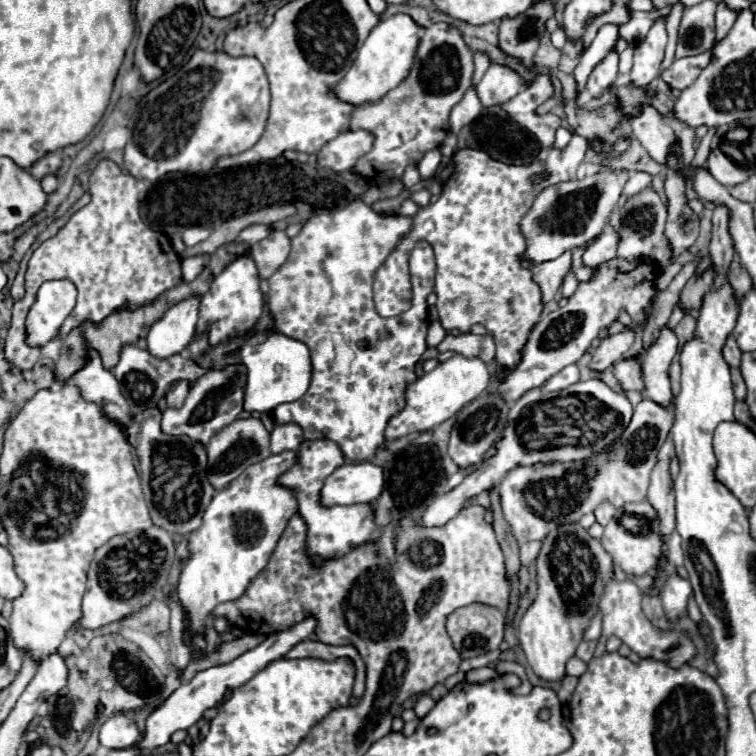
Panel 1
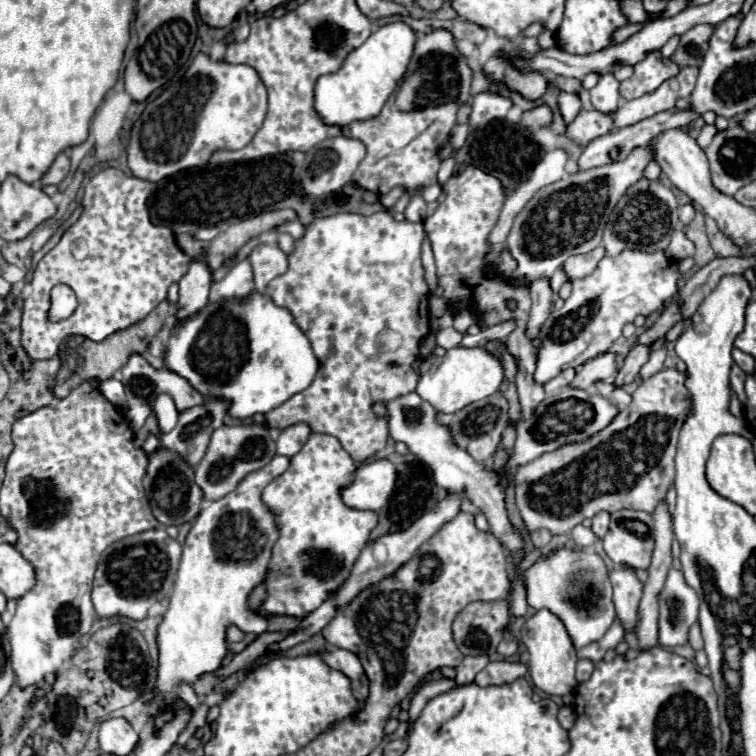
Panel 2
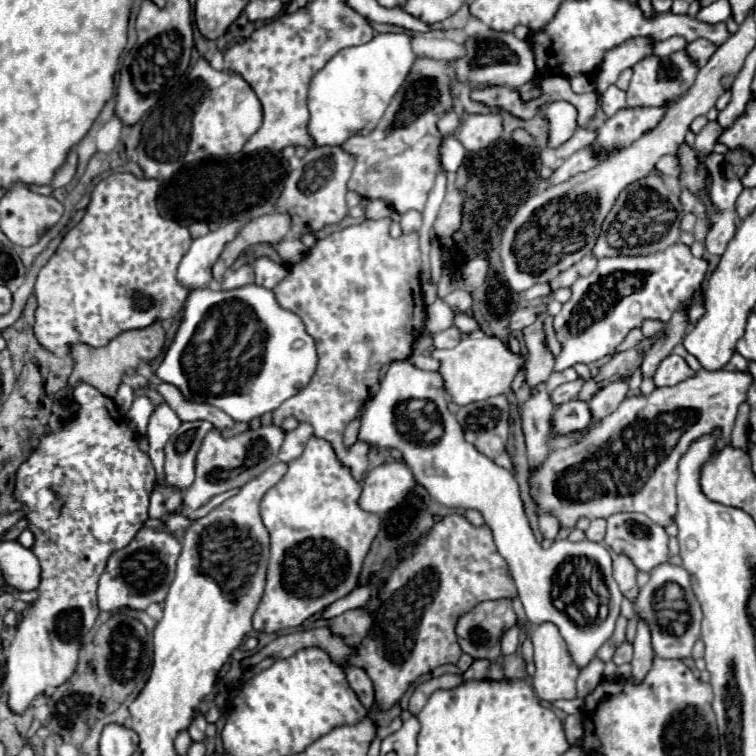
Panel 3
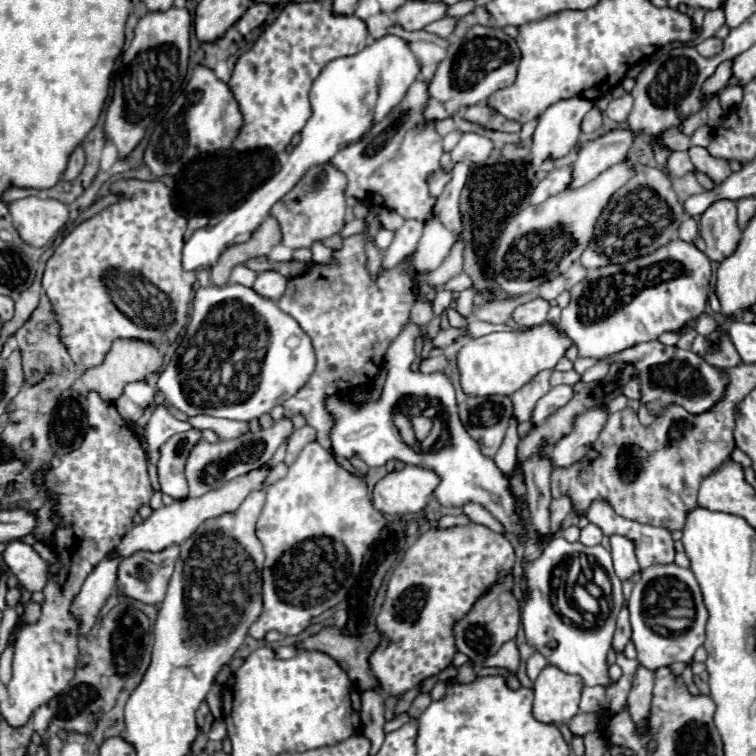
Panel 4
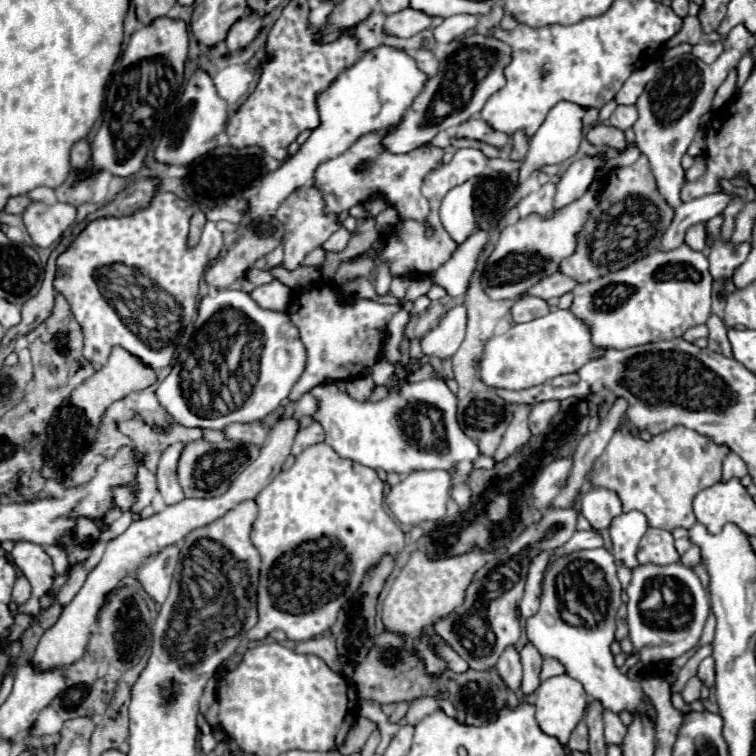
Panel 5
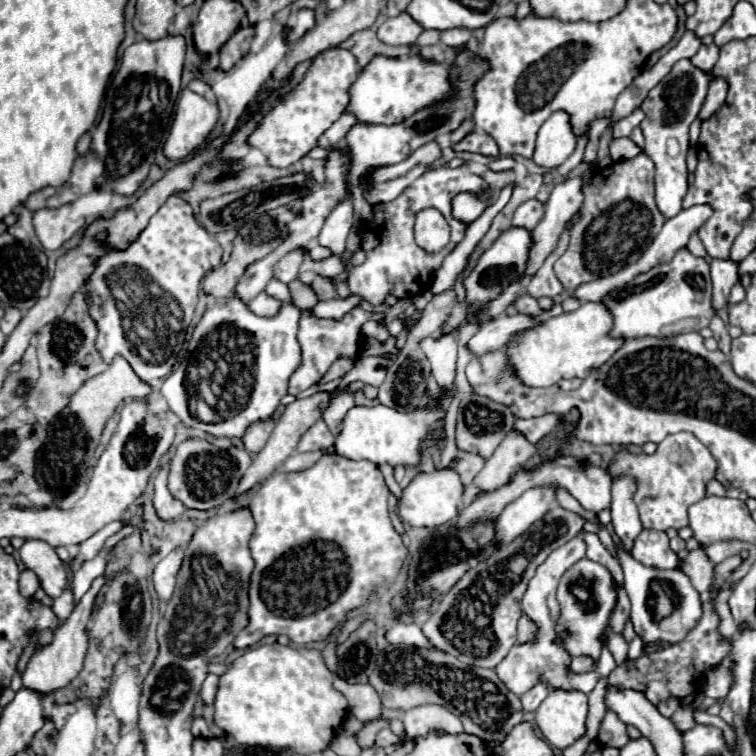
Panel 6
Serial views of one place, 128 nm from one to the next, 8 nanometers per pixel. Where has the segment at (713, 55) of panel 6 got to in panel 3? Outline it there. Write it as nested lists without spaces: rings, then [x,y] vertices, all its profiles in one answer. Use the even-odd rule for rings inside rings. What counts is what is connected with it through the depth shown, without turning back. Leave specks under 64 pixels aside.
[[[700,38],[700,40],[694,40],[692,44],[686,44],[686,52],[688,52],[688,56],[692,58],[692,62],[694,62],[698,68],[702,68],[702,66],[710,60],[710,56],[716,52],[716,46],[710,44],[708,40]]]

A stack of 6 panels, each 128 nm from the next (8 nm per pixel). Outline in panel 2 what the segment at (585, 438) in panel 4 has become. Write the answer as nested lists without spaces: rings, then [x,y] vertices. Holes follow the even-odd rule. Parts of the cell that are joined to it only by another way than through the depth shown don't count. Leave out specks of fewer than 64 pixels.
[[[636,344],[634,350],[626,356],[626,360],[624,360],[624,364],[622,364],[620,372],[618,372],[616,384],[624,386],[624,384],[632,382],[638,376],[640,368],[648,362],[648,358],[650,358],[650,346],[648,344]]]

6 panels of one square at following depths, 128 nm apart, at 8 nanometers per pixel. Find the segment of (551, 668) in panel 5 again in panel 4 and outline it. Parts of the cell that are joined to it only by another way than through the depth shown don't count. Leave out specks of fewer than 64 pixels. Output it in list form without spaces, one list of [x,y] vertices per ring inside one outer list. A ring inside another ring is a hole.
[[[534,652],[530,658],[528,658],[528,678],[530,680],[536,680],[536,676],[540,674],[540,670],[546,666],[546,660],[544,656],[540,656],[540,652]]]

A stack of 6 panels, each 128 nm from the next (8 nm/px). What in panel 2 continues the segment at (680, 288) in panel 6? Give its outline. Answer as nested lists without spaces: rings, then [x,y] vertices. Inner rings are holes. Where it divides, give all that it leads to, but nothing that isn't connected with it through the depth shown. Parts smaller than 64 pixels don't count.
[[[620,252],[618,256],[604,256],[590,276],[572,280],[574,290],[570,298],[566,298],[560,310],[552,310],[548,320],[544,322],[544,328],[540,330],[542,344],[538,350],[534,380],[538,384],[546,384],[554,376],[558,376],[562,370],[576,368],[584,364],[586,360],[596,358],[598,354],[604,354],[612,346],[612,342],[618,340],[626,322],[634,322],[638,314],[650,316],[658,308],[662,308],[666,300],[670,300],[676,294],[678,278],[682,278],[682,274],[678,272],[678,264],[672,262],[664,252]]]

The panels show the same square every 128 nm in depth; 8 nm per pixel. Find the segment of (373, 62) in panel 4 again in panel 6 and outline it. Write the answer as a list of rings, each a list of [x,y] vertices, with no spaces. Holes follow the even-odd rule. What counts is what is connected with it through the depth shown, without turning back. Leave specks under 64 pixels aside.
[[[374,56],[364,66],[348,90],[350,102],[344,112],[356,116],[358,124],[400,124],[416,110],[452,96],[446,68],[438,62],[426,62],[420,56],[390,58]]]

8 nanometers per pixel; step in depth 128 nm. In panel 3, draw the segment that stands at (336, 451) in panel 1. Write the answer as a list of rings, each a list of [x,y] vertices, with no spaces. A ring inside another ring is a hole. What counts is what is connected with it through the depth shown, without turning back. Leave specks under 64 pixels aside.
[[[312,436],[300,458],[288,464],[284,478],[272,486],[260,504],[264,526],[270,532],[270,562],[266,574],[266,592],[254,612],[254,630],[258,632],[282,632],[298,628],[306,618],[322,612],[334,600],[346,596],[356,584],[364,562],[364,556],[380,530],[380,516],[364,512],[358,506],[360,482],[336,460],[336,452],[326,440]]]

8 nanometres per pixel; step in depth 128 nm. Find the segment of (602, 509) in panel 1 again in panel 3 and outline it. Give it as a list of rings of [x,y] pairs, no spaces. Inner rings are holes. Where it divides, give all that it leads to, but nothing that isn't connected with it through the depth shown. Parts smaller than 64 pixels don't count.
[[[604,518],[592,520],[592,522],[590,522],[590,528],[586,530],[588,540],[592,540],[592,542],[602,542],[602,540],[604,540],[604,534],[606,534],[606,520],[604,520]]]

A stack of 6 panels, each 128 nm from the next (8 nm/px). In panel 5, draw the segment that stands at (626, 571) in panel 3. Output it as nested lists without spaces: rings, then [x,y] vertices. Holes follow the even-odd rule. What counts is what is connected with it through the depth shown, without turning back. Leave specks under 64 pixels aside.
[[[628,512],[620,514],[612,520],[610,526],[610,540],[612,540],[612,554],[616,560],[620,560],[626,568],[636,568],[636,550],[638,542],[644,536],[648,524],[646,516],[640,512]]]

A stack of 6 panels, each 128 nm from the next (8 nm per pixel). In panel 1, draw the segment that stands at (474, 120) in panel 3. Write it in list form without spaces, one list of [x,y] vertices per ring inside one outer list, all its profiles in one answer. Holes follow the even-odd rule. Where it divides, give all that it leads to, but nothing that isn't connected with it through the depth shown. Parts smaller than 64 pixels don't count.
[[[490,62],[490,68],[476,84],[476,92],[482,106],[496,106],[514,98],[522,90],[522,86],[524,82],[516,70],[504,64]]]

